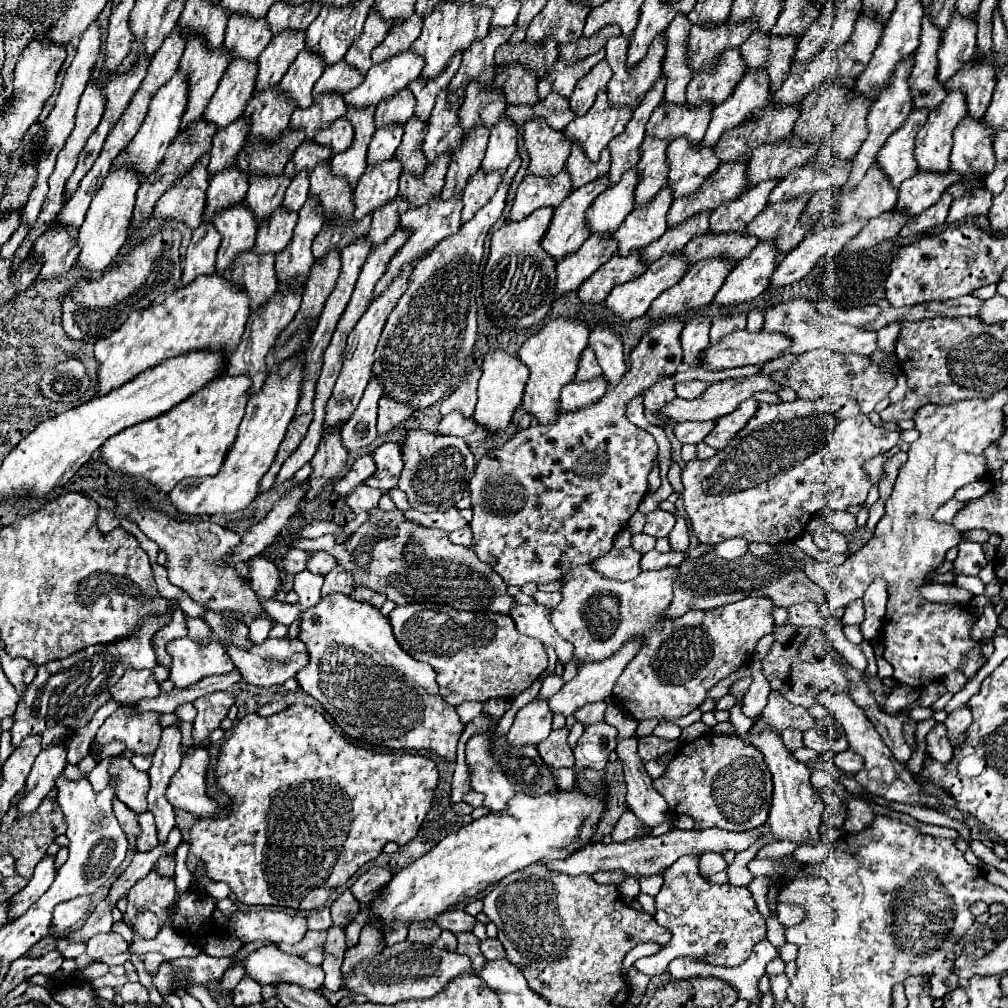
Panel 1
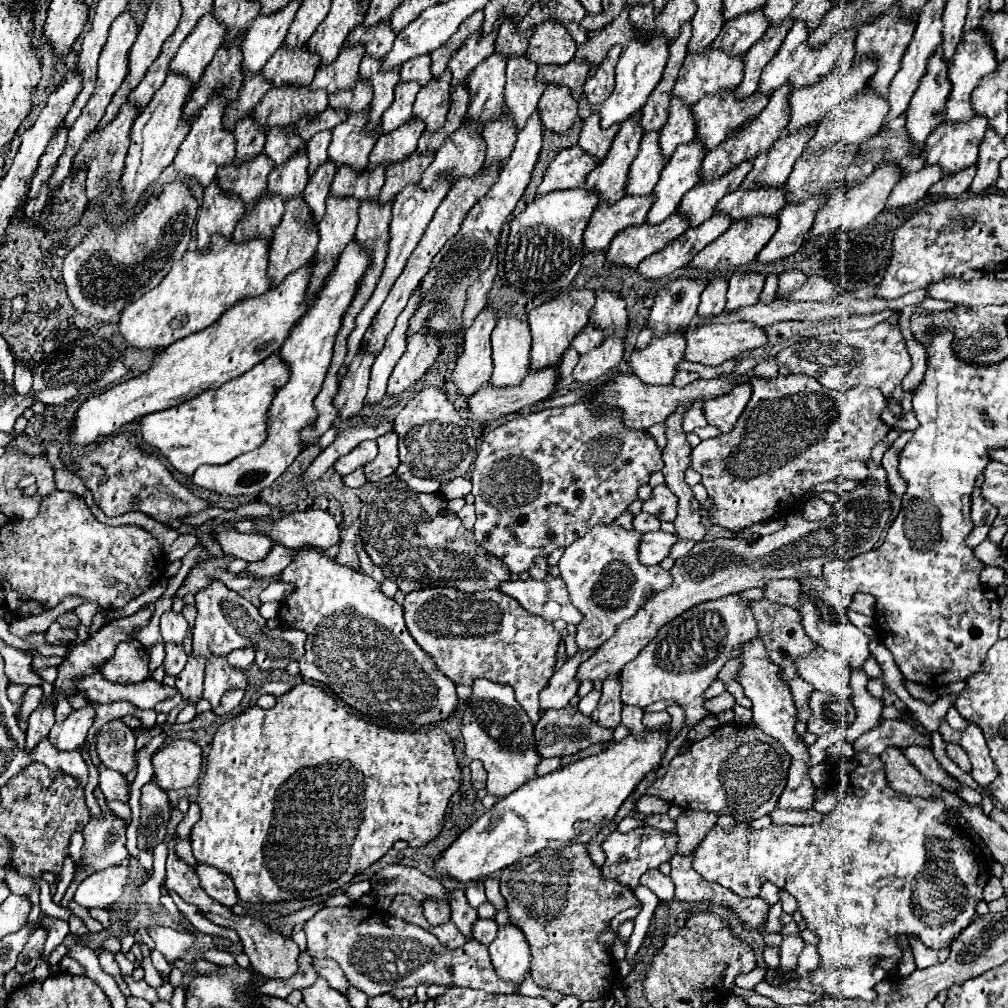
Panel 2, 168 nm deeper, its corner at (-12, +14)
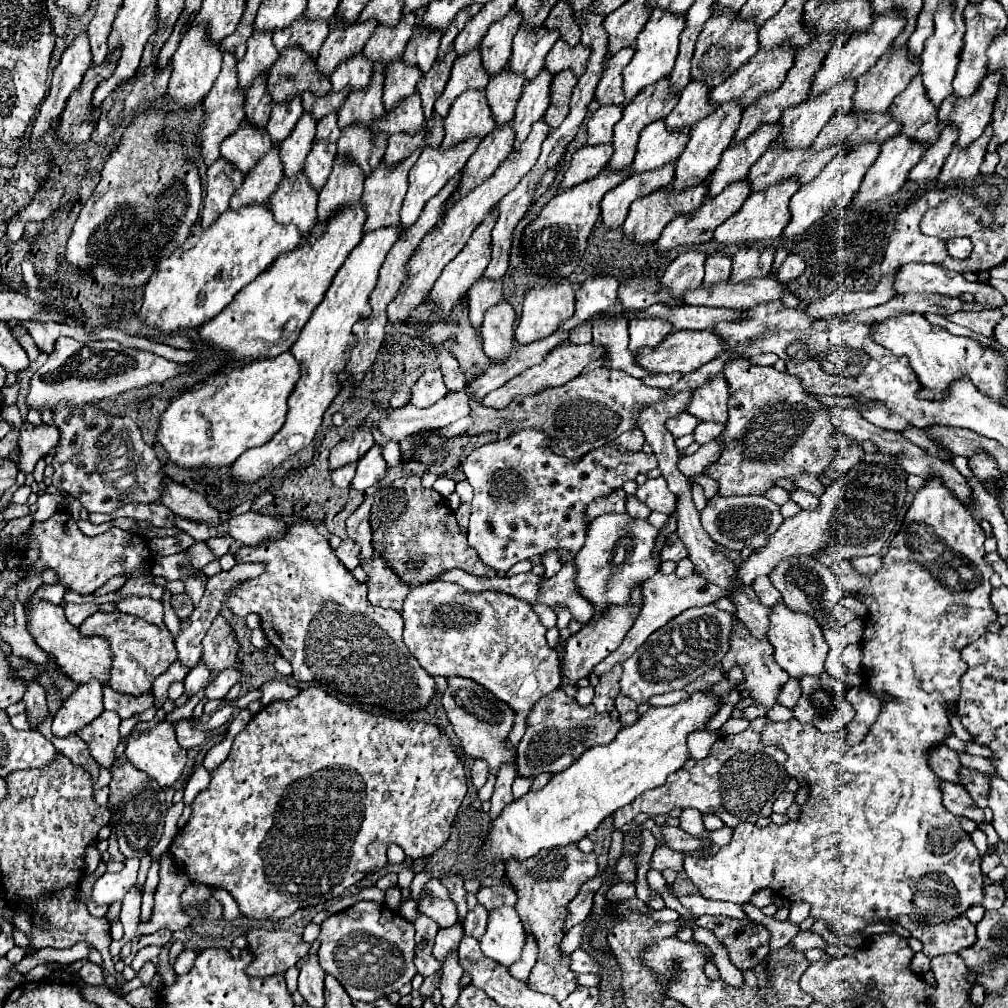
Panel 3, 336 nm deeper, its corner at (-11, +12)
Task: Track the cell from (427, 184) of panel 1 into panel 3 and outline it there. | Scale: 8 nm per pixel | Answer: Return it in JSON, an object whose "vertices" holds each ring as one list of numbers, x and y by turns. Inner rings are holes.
{"vertices":[[472,51,470,55,464,55,464,59,456,59,450,81,444,89,444,93,438,97,436,105,434,105,434,113,440,115,442,119,446,119,448,109,452,107,456,95,464,93,464,89,486,89,490,77,486,75,486,71,482,69,482,61,480,61,480,51]]}

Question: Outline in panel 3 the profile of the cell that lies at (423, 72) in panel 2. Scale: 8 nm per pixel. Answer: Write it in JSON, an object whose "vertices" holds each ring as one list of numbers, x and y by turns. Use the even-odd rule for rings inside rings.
{"vertices":[[416,15,416,31,414,31,414,35,412,35,412,39,410,39,408,47,406,47,406,53,404,53,402,61,406,65,414,65,420,71,428,73,430,67,436,61,436,51,438,51,442,33,438,33,438,31,420,33,420,29,418,29,420,25,418,23,420,23,420,15]]}

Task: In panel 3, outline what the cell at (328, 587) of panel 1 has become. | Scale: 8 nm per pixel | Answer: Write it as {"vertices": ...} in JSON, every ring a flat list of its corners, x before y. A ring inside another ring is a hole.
{"vertices":[[344,539,336,549,336,557,344,563,348,571,354,571,360,565,358,555,360,555,360,545,356,545,352,539]]}

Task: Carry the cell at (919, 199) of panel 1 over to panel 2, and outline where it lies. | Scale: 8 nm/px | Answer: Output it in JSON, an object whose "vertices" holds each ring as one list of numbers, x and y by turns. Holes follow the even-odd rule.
{"vertices":[[977,115,971,121,961,121,957,125,943,121,943,125,933,129,929,141,925,141,925,163,939,163,945,173,957,173,969,165,975,165,985,129,985,117]]}

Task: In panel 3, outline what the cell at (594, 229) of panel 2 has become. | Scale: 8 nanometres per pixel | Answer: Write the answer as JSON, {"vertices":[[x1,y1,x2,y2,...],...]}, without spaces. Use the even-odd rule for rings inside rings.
{"vertices":[[660,167,660,171,648,171,648,175,624,179,616,189,608,191,600,203,604,229,618,229,624,223,632,201,658,189,666,189,668,183,672,183,672,167]]}

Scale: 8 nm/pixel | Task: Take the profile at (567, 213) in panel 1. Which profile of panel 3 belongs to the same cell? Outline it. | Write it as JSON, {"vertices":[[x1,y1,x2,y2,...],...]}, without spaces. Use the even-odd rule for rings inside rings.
{"vertices":[[660,79,660,83,654,83,652,87,644,87,644,91,640,91,640,95,636,95,634,103,624,109,622,119,614,127,614,139,612,139,614,155,612,155,610,163,608,163,610,171,628,171,630,169,630,165,634,161,634,155,636,155,636,145,638,145,640,131,652,121,666,119,670,115,670,111,674,109,676,101,678,101,678,97,668,99,668,79]]}

